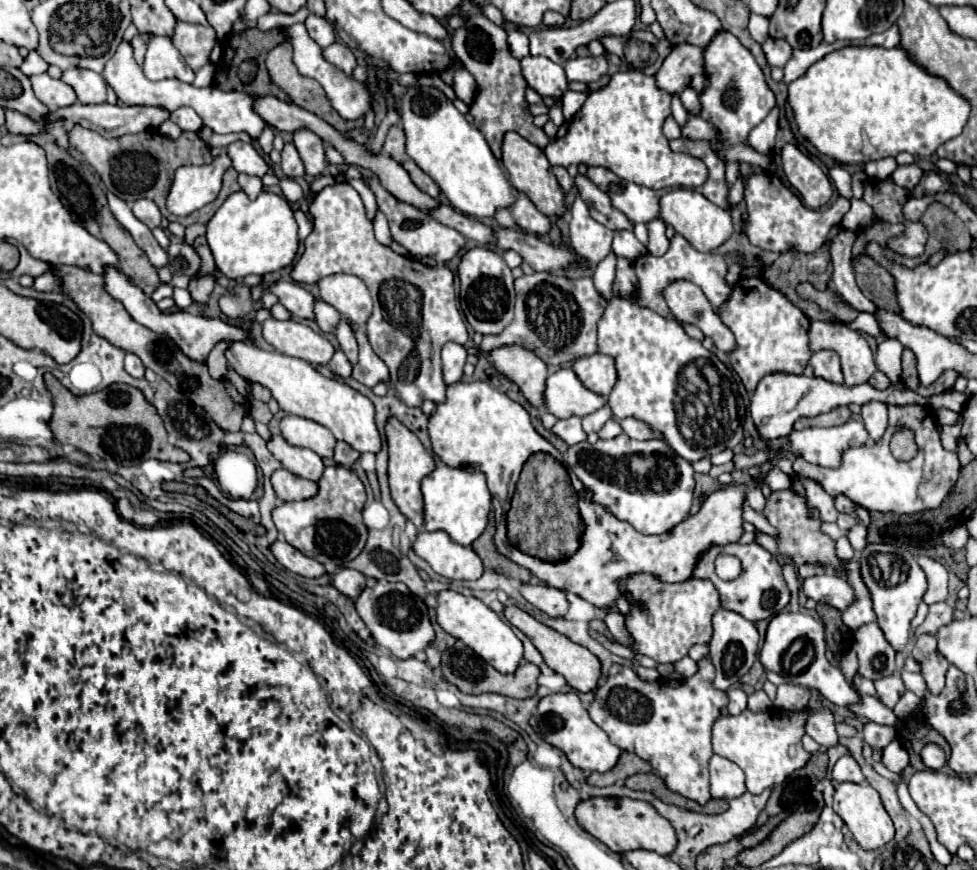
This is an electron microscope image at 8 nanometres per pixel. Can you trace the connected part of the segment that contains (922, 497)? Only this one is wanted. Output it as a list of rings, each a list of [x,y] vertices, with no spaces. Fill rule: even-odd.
[[[888,405],[888,429],[884,437],[878,443],[862,445],[858,449],[848,449],[842,457],[842,465],[838,469],[826,469],[820,465],[812,465],[798,457],[794,461],[794,471],[802,473],[806,477],[816,479],[832,497],[838,493],[848,495],[854,503],[866,507],[868,511],[892,511],[892,513],[916,513],[916,511],[928,511],[942,505],[942,501],[948,497],[950,489],[960,477],[960,461],[958,451],[948,451],[942,447],[940,441],[940,425],[936,421],[936,413],[926,405]],[[894,419],[908,421],[910,429],[916,435],[918,443],[918,457],[912,461],[896,461],[890,455],[888,443],[894,433]]]

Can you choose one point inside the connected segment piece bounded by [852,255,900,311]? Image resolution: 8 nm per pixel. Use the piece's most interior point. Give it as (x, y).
(875, 282)

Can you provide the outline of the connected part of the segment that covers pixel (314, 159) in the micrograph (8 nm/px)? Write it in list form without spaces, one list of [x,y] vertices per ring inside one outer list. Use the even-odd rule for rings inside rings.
[[[302,127],[294,133],[294,145],[304,161],[304,167],[306,167],[306,173],[316,177],[324,171],[326,167],[326,155],[324,155],[324,141],[312,133],[310,129]]]

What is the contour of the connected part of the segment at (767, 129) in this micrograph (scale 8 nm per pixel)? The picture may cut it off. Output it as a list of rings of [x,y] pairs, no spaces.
[[[774,107],[768,113],[768,117],[756,129],[752,129],[752,137],[748,137],[748,141],[752,141],[752,147],[758,153],[770,153],[774,149],[776,131],[778,131],[778,117],[780,117],[780,111],[778,111],[778,107]]]

